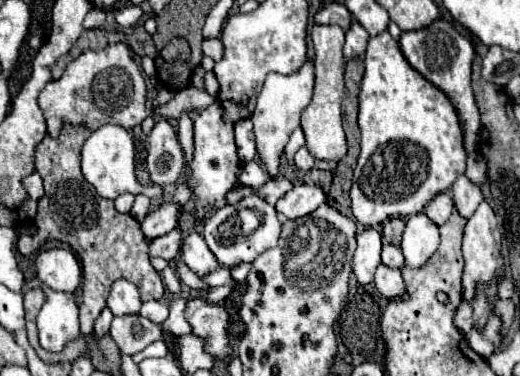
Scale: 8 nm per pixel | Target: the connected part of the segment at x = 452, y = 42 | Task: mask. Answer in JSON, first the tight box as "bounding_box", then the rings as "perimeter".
{"bounding_box":[399,19,481,153],"perimeter":[[[439,19],[425,29],[403,33],[399,39],[399,47],[415,71],[419,71],[427,81],[431,81],[435,87],[439,87],[443,93],[447,93],[447,97],[455,105],[459,121],[461,121],[465,151],[473,153],[479,143],[481,119],[479,119],[479,109],[475,105],[473,91],[471,91],[471,63],[475,57],[471,41],[465,39],[463,35],[459,35],[451,23]]]}

